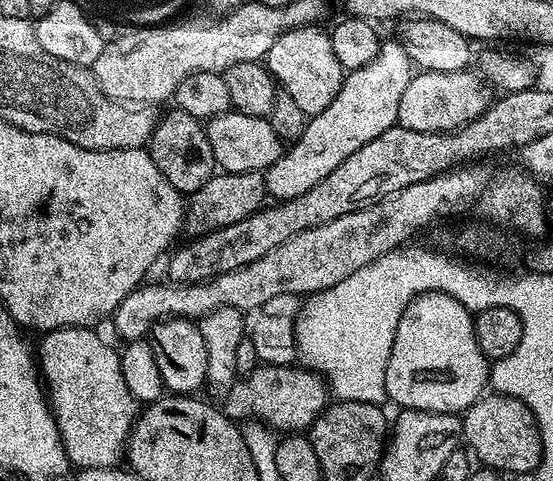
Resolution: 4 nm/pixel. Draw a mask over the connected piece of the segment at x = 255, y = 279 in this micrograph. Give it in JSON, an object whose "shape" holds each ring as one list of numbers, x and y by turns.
{"shape":[[462,165,442,175,407,185,399,193,370,203,346,215,340,215,335,221,327,221,318,227,309,227,303,233,291,237,283,245,271,249,259,261,251,261,246,267,229,271,218,279,209,279,206,283,178,285,172,281,165,283,146,282,136,287,131,294,123,297,111,316,111,324,122,335,122,340,144,339,163,319,191,319,200,321,220,307,233,307,242,313,253,313,265,302,280,294,293,294,308,297,318,291,326,291,339,281,359,273,363,265,371,265,383,253,391,253,396,247,404,247,410,242,413,231,441,219,444,215,453,215,456,211,465,211,478,202,490,182,481,165]]}

